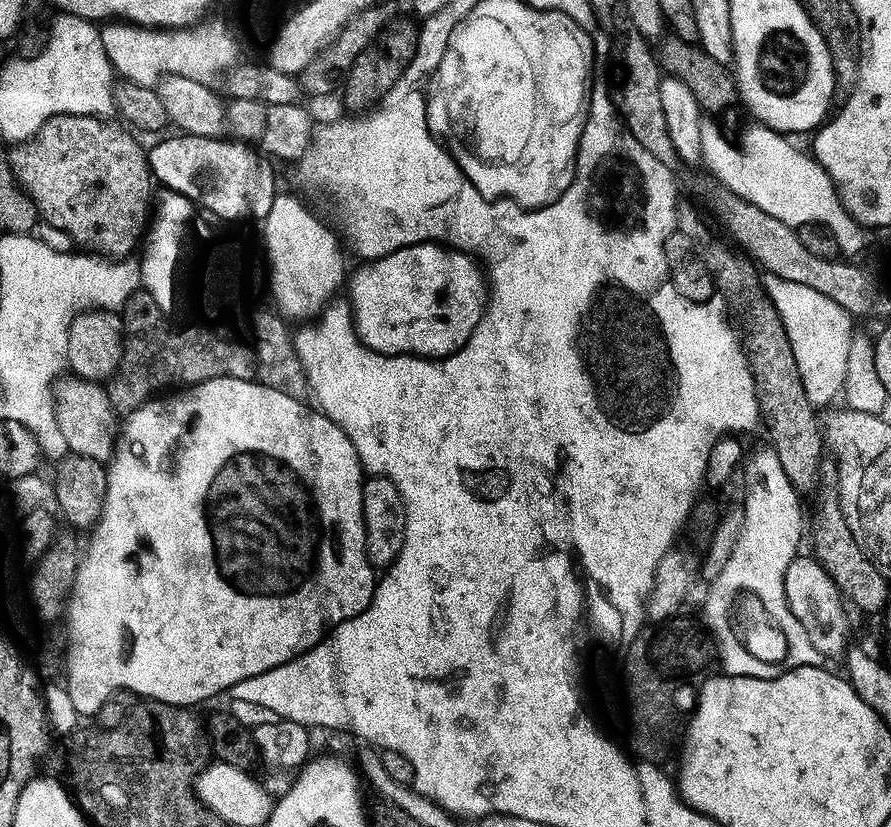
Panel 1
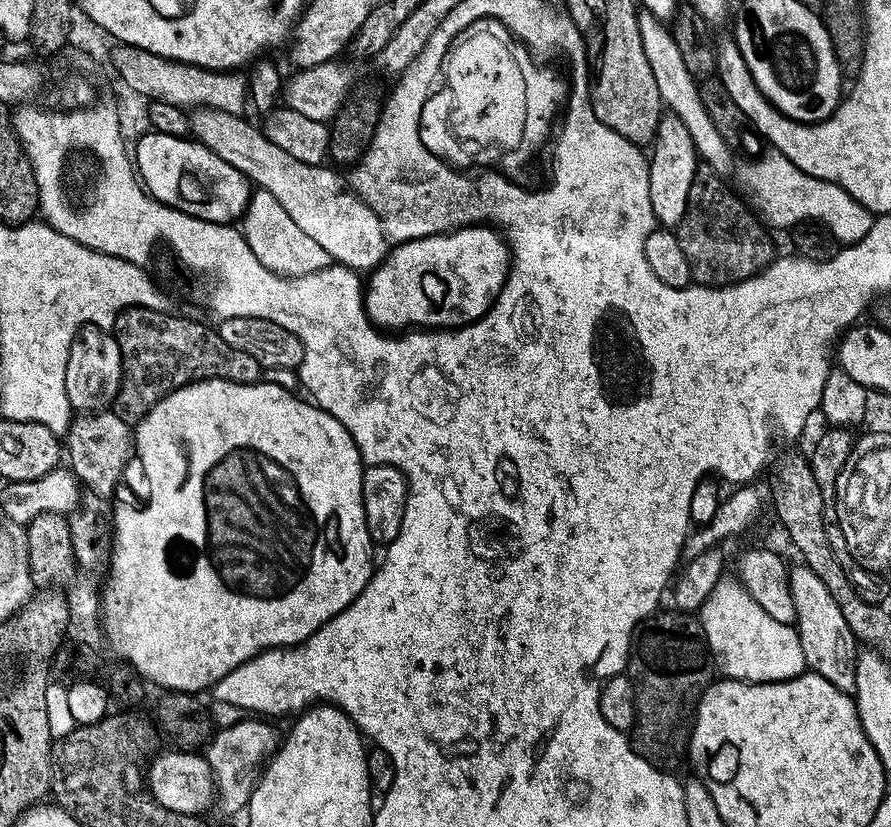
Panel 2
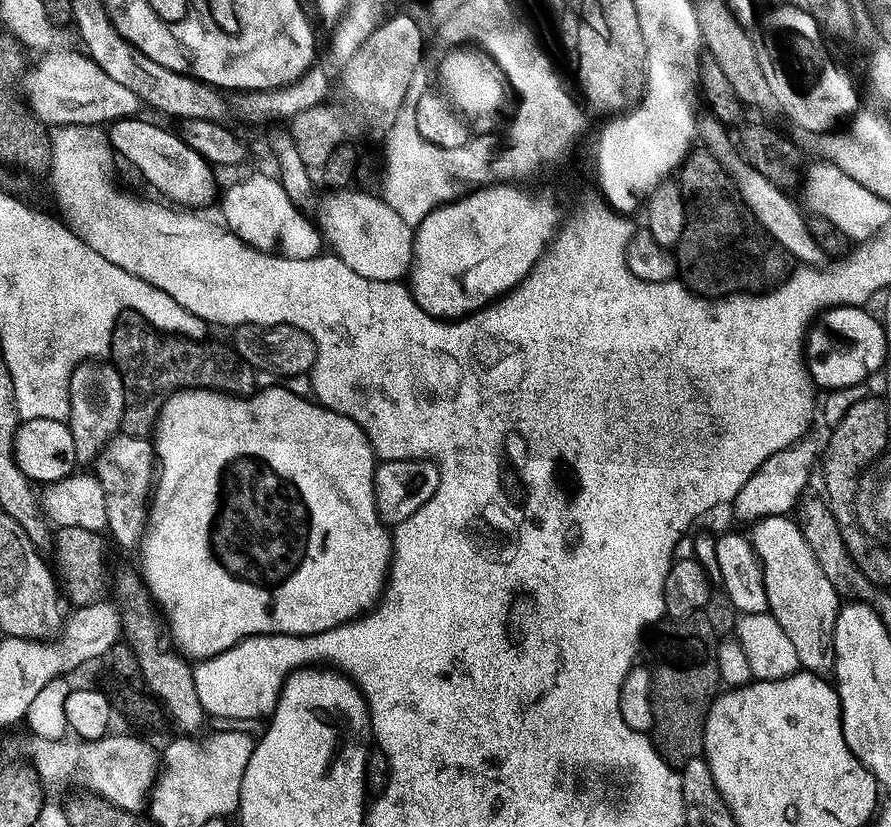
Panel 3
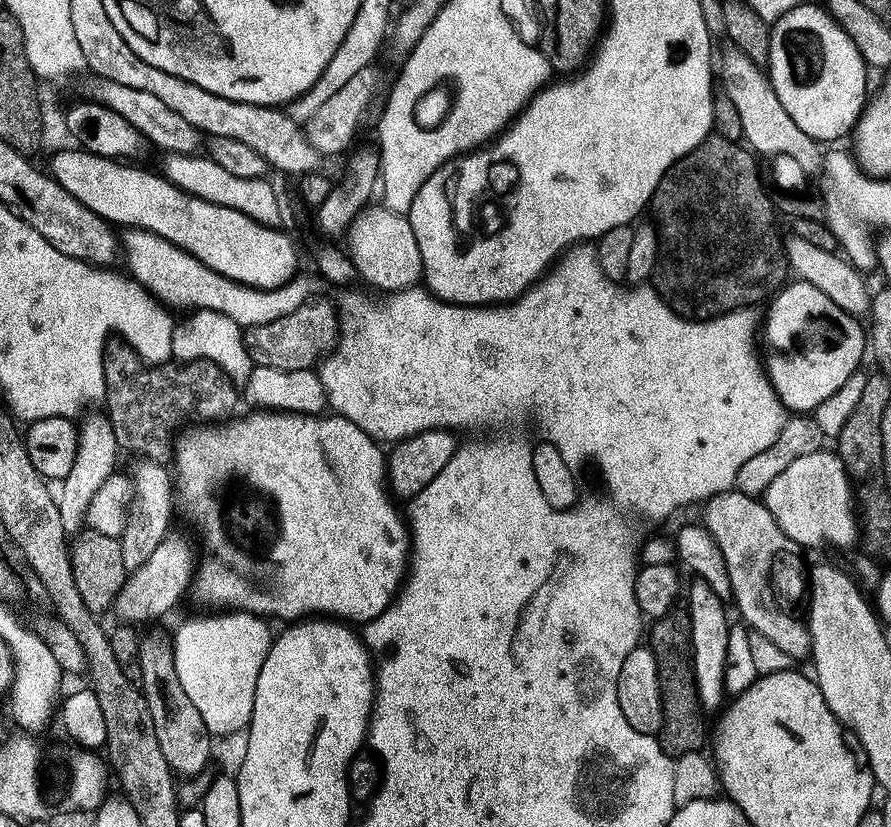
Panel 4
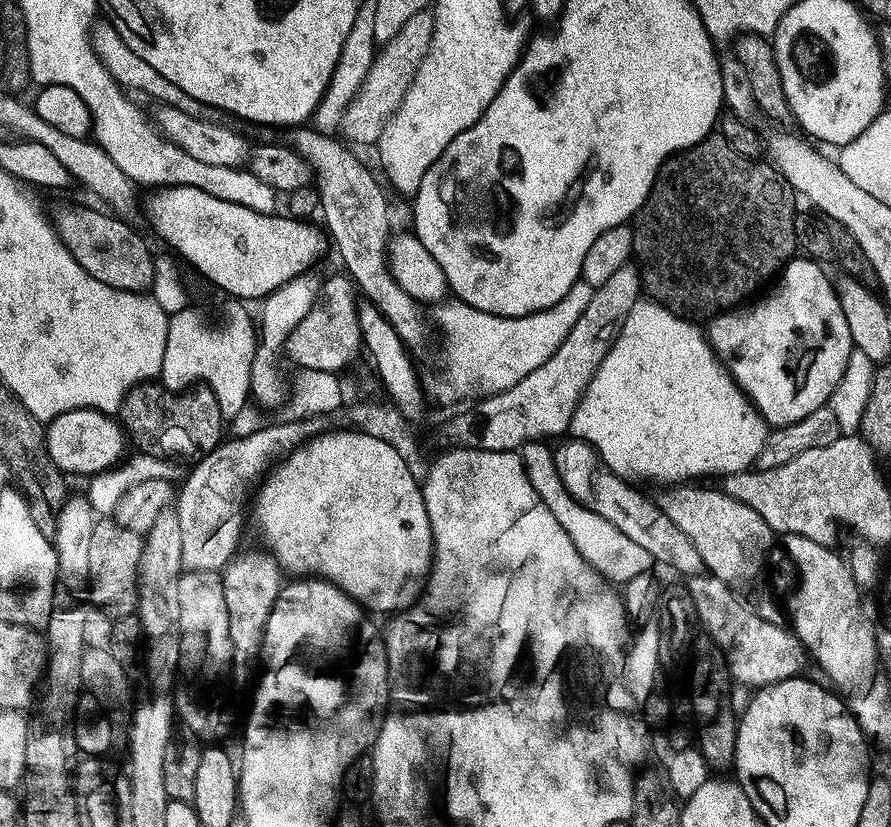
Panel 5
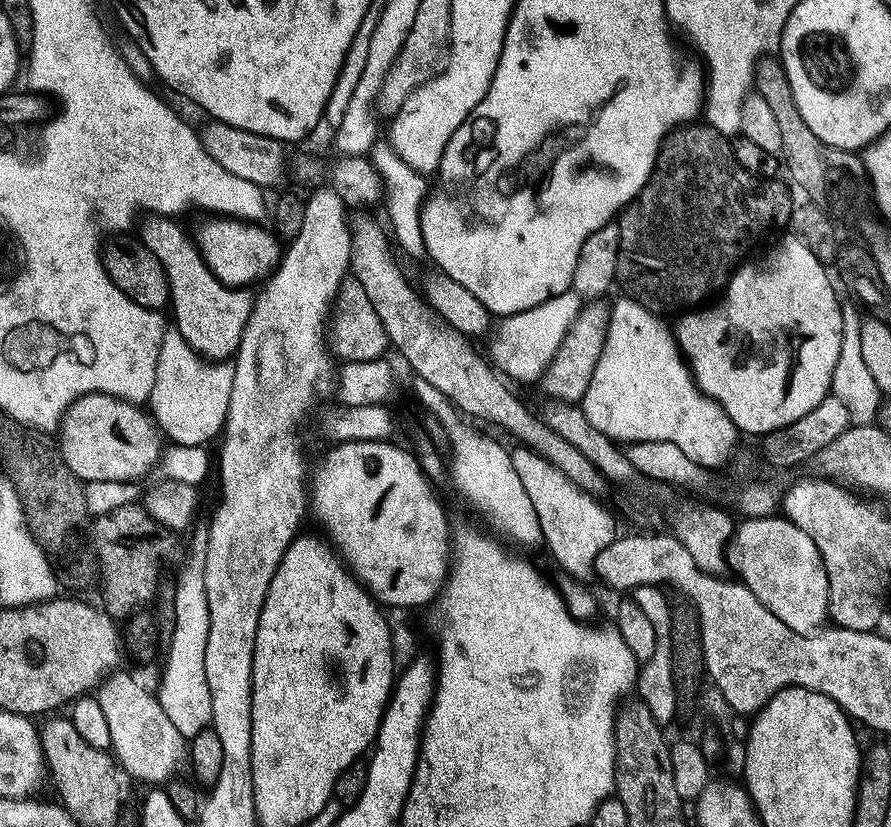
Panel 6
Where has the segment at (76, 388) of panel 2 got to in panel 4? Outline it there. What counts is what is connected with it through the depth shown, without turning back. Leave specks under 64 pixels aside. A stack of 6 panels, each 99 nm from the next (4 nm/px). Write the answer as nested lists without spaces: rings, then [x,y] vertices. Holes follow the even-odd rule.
[[[89,411],[79,421],[76,434],[78,450],[74,456],[74,466],[70,466],[70,474],[66,474],[66,478],[59,485],[60,492],[58,488],[57,504],[62,517],[62,526],[65,533],[68,534],[78,532],[85,525],[88,507],[94,498],[94,494],[98,494],[98,486],[102,486],[102,482],[106,482],[106,478],[112,475],[118,466],[116,464],[118,445],[114,434],[114,426],[108,415],[103,411],[91,412]]]

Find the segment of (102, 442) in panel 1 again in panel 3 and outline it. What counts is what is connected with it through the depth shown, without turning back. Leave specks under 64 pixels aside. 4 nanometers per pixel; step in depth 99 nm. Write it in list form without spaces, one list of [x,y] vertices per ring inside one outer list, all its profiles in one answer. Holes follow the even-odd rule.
[[[116,434],[96,453],[94,467],[106,500],[107,535],[112,535],[122,547],[135,549],[148,522],[150,489],[154,484],[153,441],[142,436]]]

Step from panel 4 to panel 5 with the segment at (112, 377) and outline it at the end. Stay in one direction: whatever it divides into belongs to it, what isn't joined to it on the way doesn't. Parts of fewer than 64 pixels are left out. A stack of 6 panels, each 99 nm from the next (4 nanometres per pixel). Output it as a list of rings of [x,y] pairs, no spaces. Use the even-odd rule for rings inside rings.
[[[159,382],[136,384],[118,405],[118,423],[129,445],[137,453],[165,458],[199,458],[222,441],[220,403],[207,386],[193,386],[182,392],[169,392]]]

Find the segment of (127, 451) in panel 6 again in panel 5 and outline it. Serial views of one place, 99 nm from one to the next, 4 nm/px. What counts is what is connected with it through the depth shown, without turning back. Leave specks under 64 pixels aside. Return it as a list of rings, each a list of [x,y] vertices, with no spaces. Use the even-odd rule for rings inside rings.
[[[75,408],[69,412],[58,414],[52,420],[47,421],[44,429],[44,446],[54,466],[65,474],[77,472],[78,475],[84,476],[83,478],[91,478],[97,472],[104,472],[120,464],[125,455],[126,437],[123,428],[113,417],[112,420],[110,417],[111,415],[108,412],[99,412],[97,408]]]

